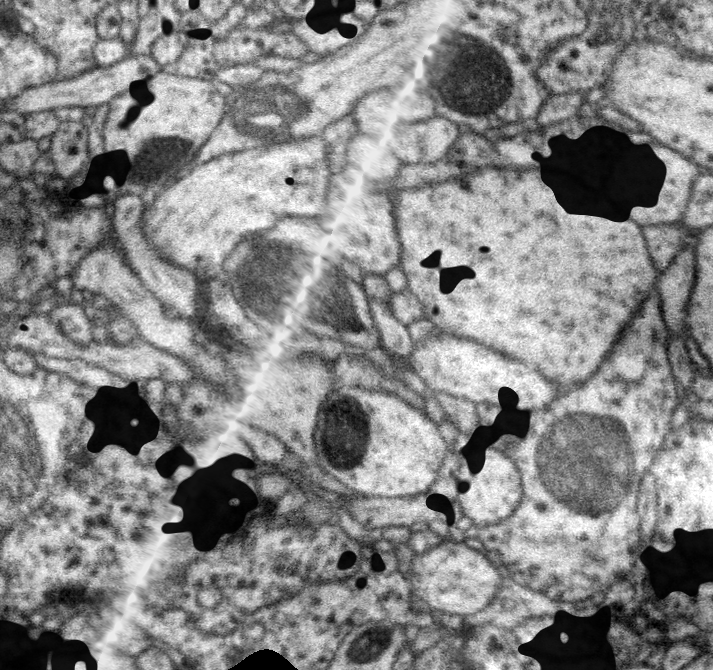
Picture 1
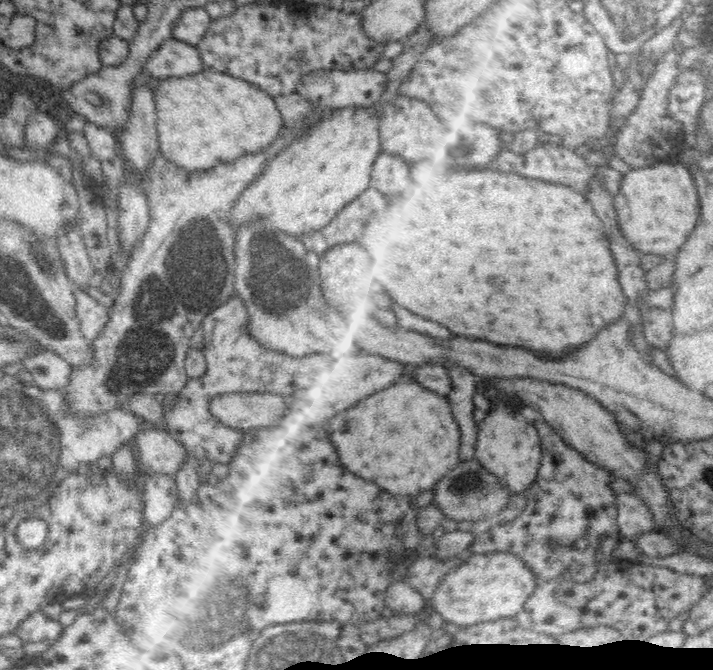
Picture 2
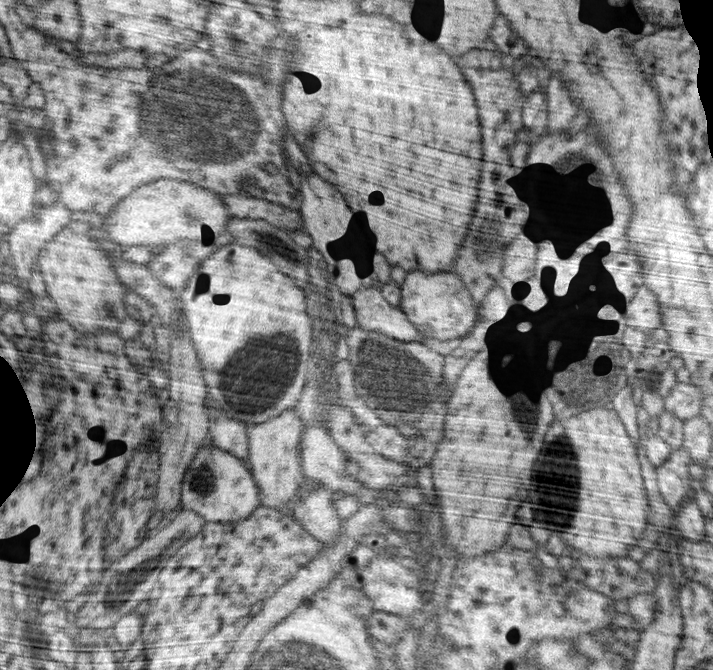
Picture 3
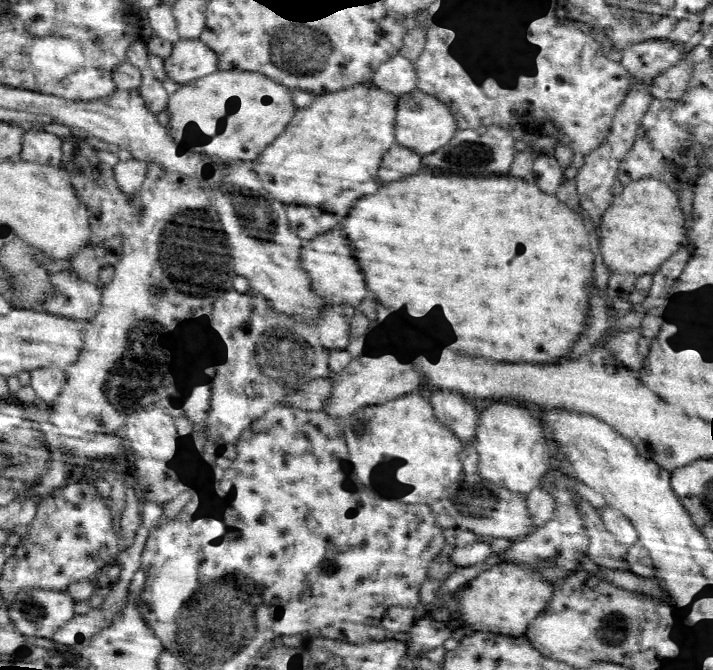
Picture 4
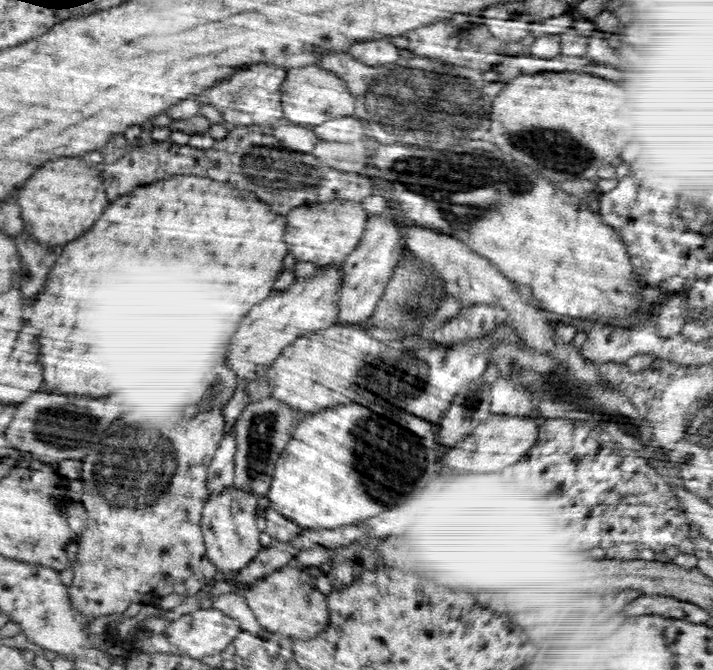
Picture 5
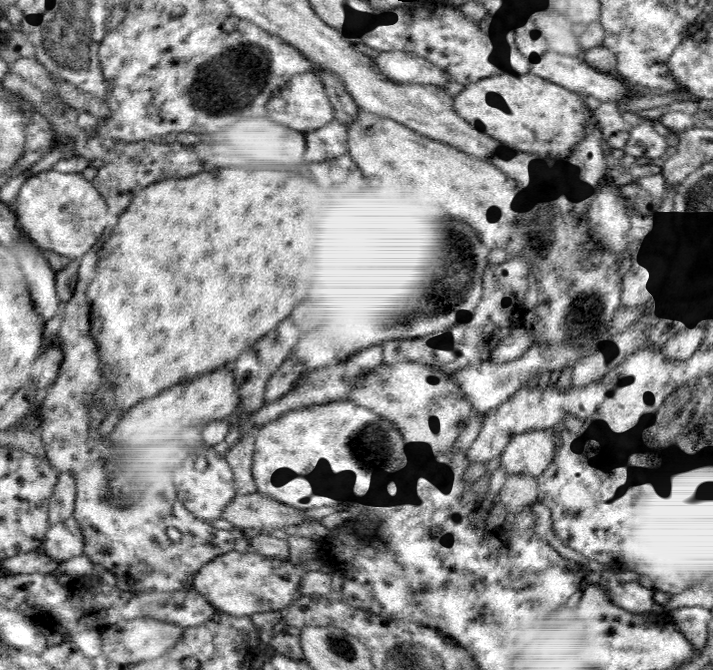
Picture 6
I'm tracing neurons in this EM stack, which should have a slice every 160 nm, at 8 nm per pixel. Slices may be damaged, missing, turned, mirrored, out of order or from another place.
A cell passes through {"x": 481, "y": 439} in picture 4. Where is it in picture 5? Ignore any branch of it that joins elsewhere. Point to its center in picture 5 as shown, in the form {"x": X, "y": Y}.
{"x": 229, "y": 528}

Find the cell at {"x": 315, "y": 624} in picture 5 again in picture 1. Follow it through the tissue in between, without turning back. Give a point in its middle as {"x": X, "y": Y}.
{"x": 456, "y": 578}

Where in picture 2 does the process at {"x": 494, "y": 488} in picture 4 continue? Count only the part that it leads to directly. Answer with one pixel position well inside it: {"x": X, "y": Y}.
{"x": 466, "y": 492}

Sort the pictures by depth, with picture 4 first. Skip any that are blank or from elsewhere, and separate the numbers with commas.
4, 2, 6, 1, 3, 5

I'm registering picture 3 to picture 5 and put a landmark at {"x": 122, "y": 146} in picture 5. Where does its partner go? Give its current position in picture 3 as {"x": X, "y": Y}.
{"x": 512, "y": 65}

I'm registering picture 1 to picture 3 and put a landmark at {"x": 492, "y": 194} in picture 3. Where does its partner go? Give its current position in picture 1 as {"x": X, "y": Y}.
{"x": 480, "y": 156}

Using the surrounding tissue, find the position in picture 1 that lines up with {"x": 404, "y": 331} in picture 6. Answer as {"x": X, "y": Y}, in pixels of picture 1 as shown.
{"x": 314, "y": 315}

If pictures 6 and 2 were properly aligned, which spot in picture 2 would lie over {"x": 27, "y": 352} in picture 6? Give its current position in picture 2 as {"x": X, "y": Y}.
{"x": 691, "y": 336}

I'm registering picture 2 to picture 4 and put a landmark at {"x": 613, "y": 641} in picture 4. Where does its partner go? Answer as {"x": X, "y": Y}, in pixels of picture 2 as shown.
{"x": 615, "y": 616}

